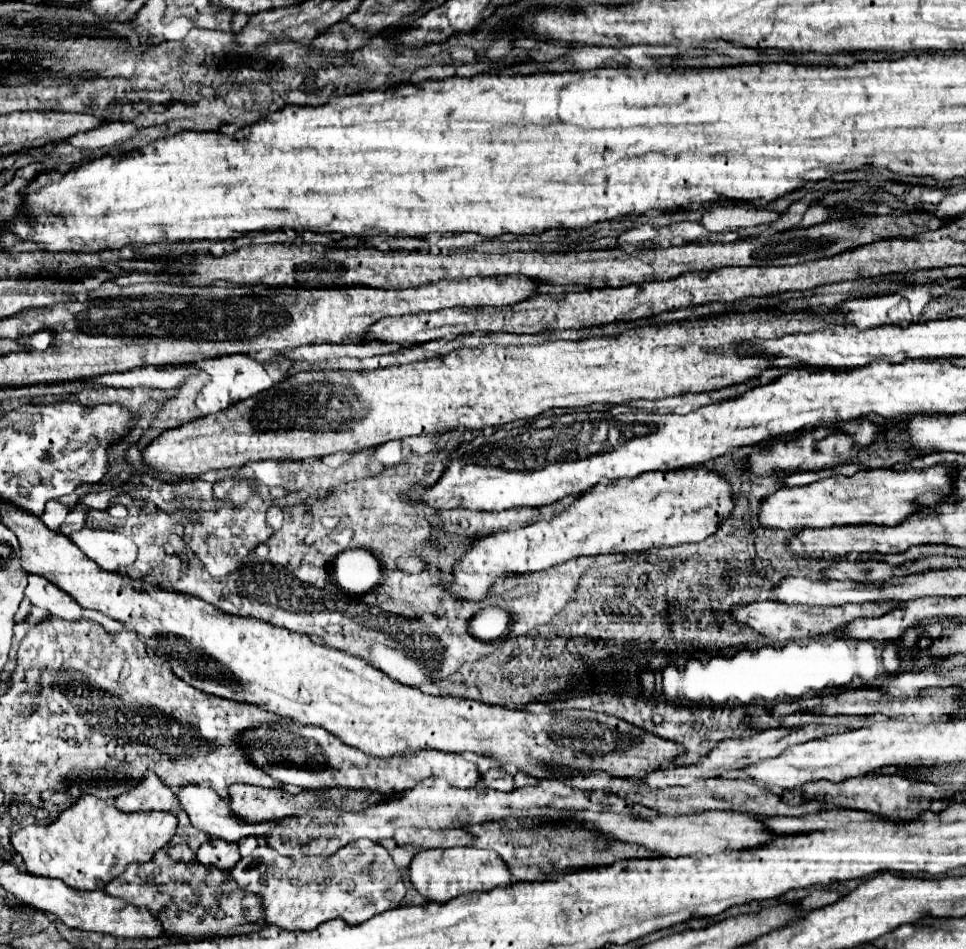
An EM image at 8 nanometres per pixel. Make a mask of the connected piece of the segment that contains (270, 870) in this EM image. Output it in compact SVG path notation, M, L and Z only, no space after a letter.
M359 839L329 857L291 859L279 855L267 847L267 843L259 843L249 857L239 859L231 869L231 877L239 889L261 897L265 925L275 925L285 931L311 931L337 917L345 919L349 925L359 925L373 915L395 909L405 895L399 867L385 853L377 857L377 851L383 849L375 847L381 845L369 839Z

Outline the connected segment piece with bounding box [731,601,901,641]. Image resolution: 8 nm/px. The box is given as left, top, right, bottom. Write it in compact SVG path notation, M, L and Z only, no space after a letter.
M889 601L889 603L865 603L865 605L841 605L841 607L809 607L809 605L785 605L785 603L751 603L745 607L735 607L731 611L731 617L737 619L743 625L749 625L751 629L759 631L761 635L777 641L793 641L801 637L817 637L817 635L829 635L837 629L847 627L851 619L857 617L881 617L885 613L891 613L899 609L901 605Z

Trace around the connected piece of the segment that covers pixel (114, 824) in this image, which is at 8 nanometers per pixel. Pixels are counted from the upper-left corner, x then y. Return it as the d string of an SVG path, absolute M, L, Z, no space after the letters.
M83 795L77 805L65 809L51 825L31 825L11 833L11 845L23 857L25 869L31 875L61 879L71 889L95 891L103 889L111 879L117 879L127 865L151 861L171 841L175 829L175 813L123 813L111 801Z

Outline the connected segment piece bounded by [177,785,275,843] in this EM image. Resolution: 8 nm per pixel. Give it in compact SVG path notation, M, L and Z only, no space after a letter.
M201 785L181 787L177 799L197 829L205 831L207 835L211 835L215 839L223 839L229 843L237 843L243 837L269 837L273 827L275 827L275 823L271 823L271 821L267 821L267 823L243 823L243 819L235 819L235 815L231 815L229 803L225 799L221 799L211 787L201 787Z

